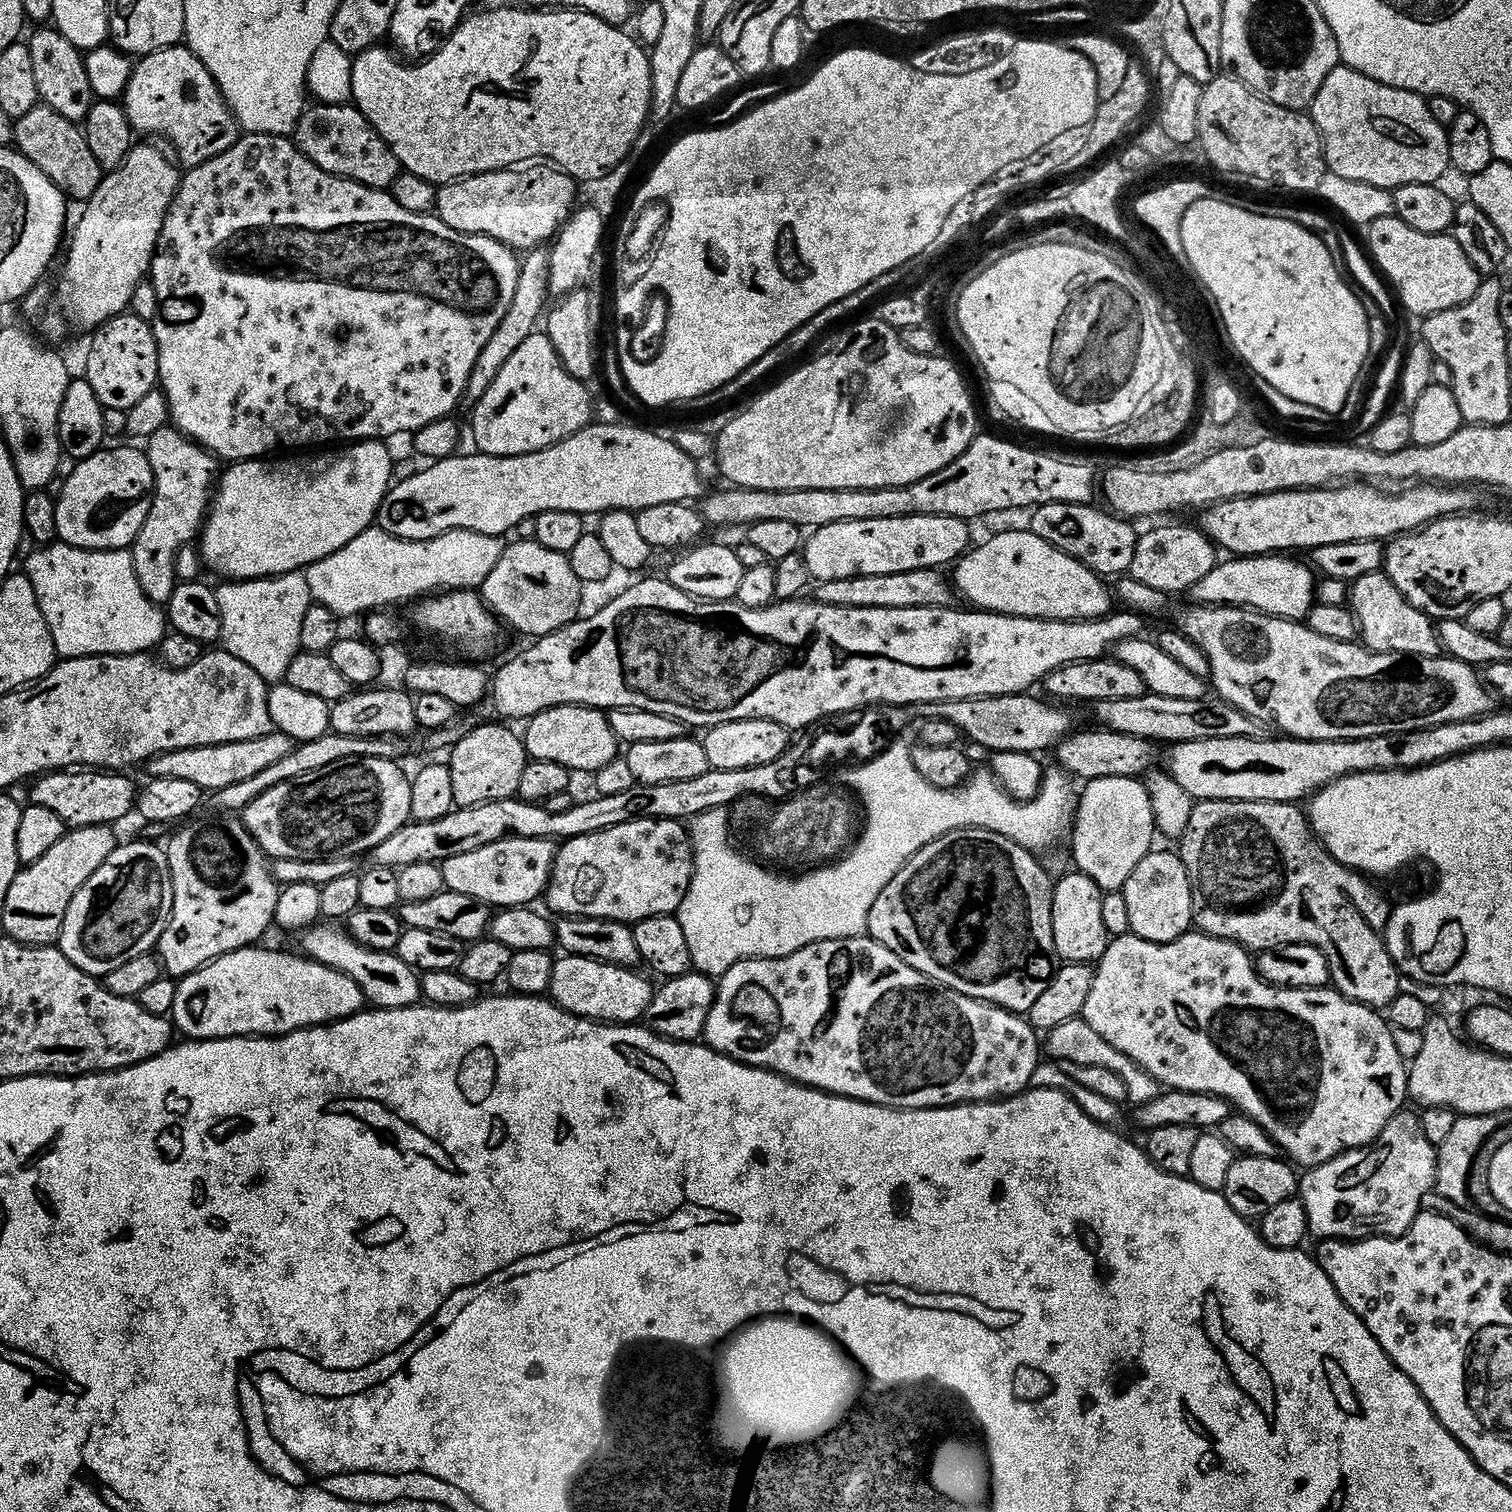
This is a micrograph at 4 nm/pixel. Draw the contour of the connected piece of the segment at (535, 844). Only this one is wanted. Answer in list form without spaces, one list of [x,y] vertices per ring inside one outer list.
[[[505,836],[504,839],[478,846],[468,853],[458,853],[443,861],[445,889],[470,894],[470,898],[478,898],[497,909],[531,905],[532,899],[535,896],[537,899],[548,884],[556,850],[557,845],[551,839]]]

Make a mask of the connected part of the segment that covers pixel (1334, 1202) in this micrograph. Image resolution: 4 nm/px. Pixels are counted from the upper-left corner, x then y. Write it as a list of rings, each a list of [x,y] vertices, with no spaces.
[[[1415,1111],[1392,1115],[1375,1141],[1363,1148],[1351,1148],[1318,1166],[1307,1169],[1298,1180],[1298,1199],[1306,1206],[1308,1230],[1320,1240],[1365,1240],[1367,1236],[1401,1236],[1422,1211],[1424,1196],[1436,1183],[1436,1145],[1422,1134],[1422,1122]]]

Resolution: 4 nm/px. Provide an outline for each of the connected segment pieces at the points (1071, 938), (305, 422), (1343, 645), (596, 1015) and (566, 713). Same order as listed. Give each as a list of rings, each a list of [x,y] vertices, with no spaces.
[[[1069,870],[1052,886],[1052,925],[1054,926],[1054,950],[1061,961],[1074,964],[1095,962],[1106,950],[1110,939],[1102,922],[1102,898],[1104,892],[1085,872]]]
[[[252,132],[237,135],[236,141],[226,150],[222,150],[222,154],[214,154],[214,158],[194,165],[181,175],[180,184],[166,210],[162,230],[158,234],[158,242],[152,255],[152,265],[148,268],[148,276],[154,286],[154,295],[158,298],[156,316],[150,321],[154,342],[158,346],[158,387],[164,393],[168,403],[168,419],[171,427],[188,437],[189,440],[199,444],[200,447],[207,448],[213,456],[221,461],[235,462],[264,458],[269,454],[279,453],[276,452],[279,448],[304,450],[307,449],[304,448],[307,444],[324,446],[327,445],[324,443],[327,442],[328,436],[332,435],[341,436],[344,442],[355,442],[389,438],[388,436],[394,435],[395,432],[411,434],[438,418],[453,415],[457,411],[456,403],[461,403],[464,387],[470,378],[470,370],[474,370],[474,362],[478,362],[478,354],[482,354],[482,346],[486,346],[486,342],[490,342],[490,334],[494,334],[494,330],[498,328],[499,322],[506,314],[507,307],[510,306],[511,298],[514,297],[520,263],[521,261],[513,249],[507,248],[494,238],[454,230],[450,226],[446,226],[446,222],[442,222],[435,214],[410,214],[410,210],[402,210],[402,206],[398,206],[398,202],[394,202],[394,198],[387,191],[367,188],[365,184],[359,184],[357,180],[343,180],[340,176],[335,176],[314,166],[314,162],[310,162],[310,158],[306,158],[306,154],[302,154],[287,135]]]
[[[1192,602],[1192,605],[1174,621],[1175,627],[1190,642],[1197,644],[1208,659],[1208,676],[1210,684],[1216,687],[1215,695],[1232,704],[1238,710],[1242,710],[1250,719],[1261,725],[1273,724],[1277,733],[1288,738],[1298,740],[1357,740],[1358,738],[1370,738],[1378,734],[1390,734],[1391,732],[1409,732],[1419,728],[1429,728],[1439,724],[1450,722],[1462,722],[1474,720],[1478,716],[1486,716],[1497,707],[1498,700],[1491,688],[1484,683],[1481,673],[1475,667],[1454,657],[1441,654],[1434,657],[1419,655],[1404,655],[1400,652],[1373,652],[1363,643],[1347,640],[1338,642],[1334,638],[1326,638],[1326,634],[1318,634],[1310,630],[1307,623],[1298,620],[1287,620],[1281,616],[1271,616],[1265,612],[1259,612],[1257,608],[1246,608],[1238,604],[1201,604]]]
[[[560,954],[552,961],[546,992],[553,1004],[572,1016],[599,1020],[605,1024],[631,1024],[643,1017],[654,991],[654,984],[638,973],[636,968],[607,964],[589,956]]]
[[[559,704],[547,708],[527,717],[524,726],[524,751],[531,759],[558,762],[573,773],[596,772],[606,767],[615,758],[618,749],[618,741],[614,730],[610,730],[607,715],[589,704]]]

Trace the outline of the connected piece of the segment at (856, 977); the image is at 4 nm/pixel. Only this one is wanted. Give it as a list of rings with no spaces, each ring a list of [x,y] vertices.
[[[867,934],[815,940],[785,956],[754,956],[750,960],[739,960],[718,977],[715,986],[716,997],[710,1006],[710,1014],[706,1014],[702,1037],[703,1043],[708,1047],[734,1058],[740,1064],[748,1064],[751,1068],[766,1068],[769,1072],[777,1072],[779,1076],[793,1080],[795,1084],[804,1084],[819,1092],[829,1092],[867,1104],[881,1104],[887,1108],[945,1108],[951,1104],[1003,1100],[1018,1095],[1033,1083],[1036,1063],[1042,1057],[1042,1044],[1038,1039],[1037,1029],[1023,1015],[1007,1012],[997,1004],[988,1004],[984,1000],[958,994],[958,990],[950,990],[950,986],[940,984],[934,978],[914,970],[914,966],[902,962],[902,958],[894,954],[894,950],[886,950],[882,942]]]

